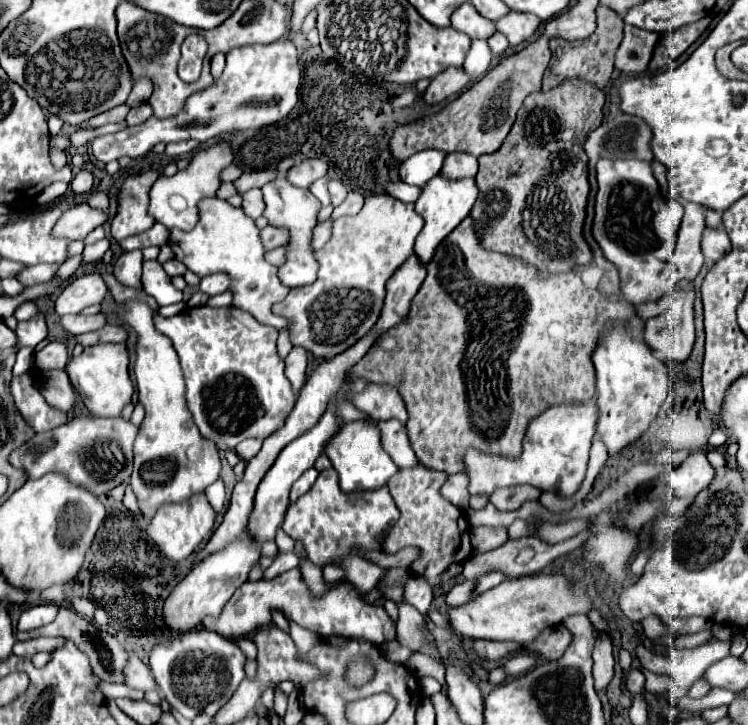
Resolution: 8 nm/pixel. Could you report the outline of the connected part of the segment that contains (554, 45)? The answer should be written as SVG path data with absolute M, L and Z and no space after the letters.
M599 5L597 7L597 29L591 37L583 39L583 41L565 41L565 39L553 39L551 41L551 51L553 51L553 59L551 65L543 77L543 91L549 91L553 87L557 87L561 81L569 79L569 77L581 77L591 81L597 87L605 87L611 73L613 73L613 57L615 57L615 49L621 43L623 37L623 17L619 13L613 13L613 9Z

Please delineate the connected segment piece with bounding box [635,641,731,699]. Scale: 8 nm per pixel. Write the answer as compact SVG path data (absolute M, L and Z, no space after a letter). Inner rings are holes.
M711 641L711 643L703 643L701 647L695 649L683 649L677 651L672 646L671 655L663 657L663 655L656 655L647 651L645 647L635 647L635 657L641 661L641 665L653 673L665 673L673 679L675 687L675 695L671 695L673 699L679 699L687 693L689 685L693 681L697 681L703 671L725 659L727 655L731 655L731 643L723 643L723 641Z

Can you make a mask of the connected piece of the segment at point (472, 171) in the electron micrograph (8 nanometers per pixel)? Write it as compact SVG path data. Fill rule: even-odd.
M449 153L445 157L445 165L441 169L443 175L447 175L449 179L461 179L461 177L475 177L479 169L479 161L475 157L471 157L469 153Z

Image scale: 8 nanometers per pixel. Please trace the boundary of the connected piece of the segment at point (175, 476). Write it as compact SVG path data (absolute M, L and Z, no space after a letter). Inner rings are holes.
M127 299L123 303L113 303L113 315L123 325L127 325L133 333L137 333L137 341L135 341L137 359L135 359L133 371L135 371L135 381L137 381L137 391L139 391L139 403L145 407L145 419L141 425L141 433L135 439L135 469L131 475L131 489L137 495L143 517L151 519L153 513L161 505L187 501L191 495L203 493L207 485L215 483L221 473L221 459L219 459L219 453L217 453L217 447L213 445L213 441L201 437L201 433L199 433L197 425L193 423L193 417L185 405L185 381L183 381L179 357L177 357L177 351L173 349L173 343L169 341L169 337L165 337L163 333L157 333L157 327L153 325L155 309L151 309L145 301ZM191 445L193 445L193 455L187 453Z

